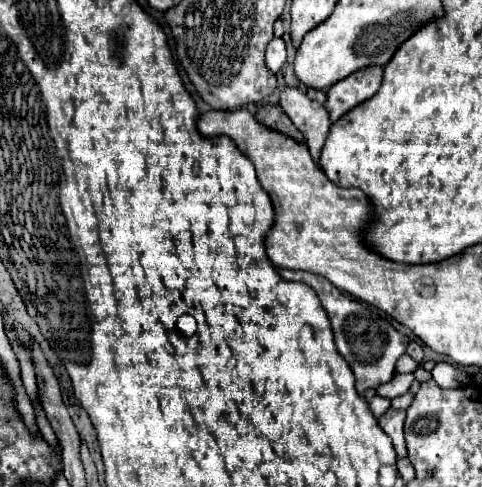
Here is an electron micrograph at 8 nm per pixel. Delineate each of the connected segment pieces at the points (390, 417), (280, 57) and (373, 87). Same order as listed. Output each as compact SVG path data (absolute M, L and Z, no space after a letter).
M389 408L389 410L379 418L379 426L381 426L383 432L393 440L397 458L405 458L405 456L407 456L405 438L403 438L403 422L405 422L405 410L395 410L395 408Z
M273 38L265 50L265 66L271 72L279 72L283 62L285 62L285 42L281 38Z
M369 66L369 68L363 68L361 72L355 72L353 76L347 76L345 80L333 84L329 88L329 100L325 102L331 122L337 122L345 112L349 112L349 108L371 98L379 90L381 78L383 78L383 68Z

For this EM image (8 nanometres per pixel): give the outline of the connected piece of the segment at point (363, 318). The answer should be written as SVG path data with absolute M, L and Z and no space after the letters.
M277 268L277 272L285 280L305 282L307 286L311 286L317 292L317 296L331 320L337 350L347 360L349 368L355 374L355 384L357 384L359 394L363 394L367 388L379 388L381 384L389 382L395 376L395 362L399 360L401 354L405 354L409 338L405 334L401 334L399 330L395 330L393 324L379 310L367 306L361 300L355 300L353 296L349 296L345 292L339 292L323 276L317 276L311 272L301 272L301 270L285 270L285 268Z

